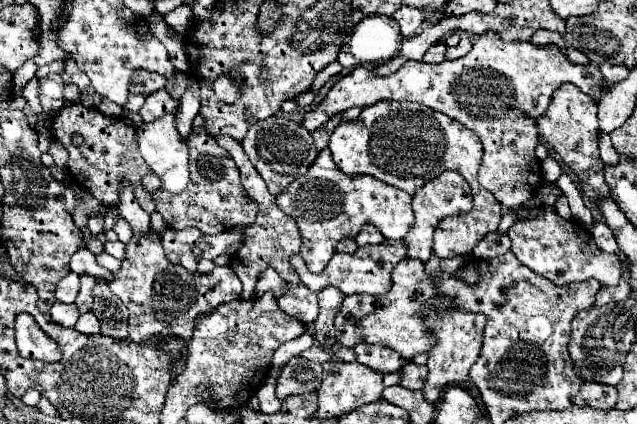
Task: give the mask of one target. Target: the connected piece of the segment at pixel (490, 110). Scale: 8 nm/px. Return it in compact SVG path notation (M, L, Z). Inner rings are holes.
M488 32L482 34L478 38L474 38L472 42L472 50L452 62L440 62L440 64L426 64L426 62L416 62L416 60L408 60L398 72L390 74L390 76L378 76L374 72L370 72L364 66L358 66L354 72L346 74L344 78L340 78L330 92L326 94L326 98L318 104L316 110L308 112L302 126L308 132L314 132L316 128L320 128L324 122L328 122L334 114L340 114L352 106L372 106L380 100L410 100L410 102L418 102L422 106L428 106L436 112L442 112L454 120L458 120L460 124L468 124L468 128L472 132L478 134L480 142L484 144L484 156L482 156L482 164L478 170L478 182L482 188L490 190L496 200L506 206L508 210L514 210L518 220L530 220L536 218L536 214L542 210L542 206L536 206L532 210L526 210L530 198L536 194L536 190L542 186L542 174L540 174L540 162L534 156L534 148L538 146L538 130L536 130L536 122L540 117L548 102L550 96L556 88L560 88L564 82L572 82L578 88L582 88L588 96L592 96L596 102L602 100L602 96L608 92L610 84L606 84L606 90L600 88L598 82L604 82L598 64L590 62L586 66L582 64L574 64L570 62L556 46L534 46L530 42L502 42L498 34Z

